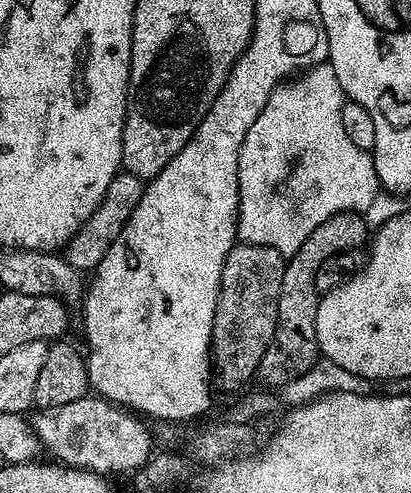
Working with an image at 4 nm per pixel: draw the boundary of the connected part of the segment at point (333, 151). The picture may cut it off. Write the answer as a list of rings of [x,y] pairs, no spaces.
[[[320,64],[307,69],[310,78],[306,78],[306,70],[299,74],[293,75],[291,78],[279,84],[270,94],[270,98],[266,98],[266,106],[262,110],[262,114],[258,114],[258,118],[254,118],[254,126],[250,126],[250,130],[246,130],[246,138],[242,142],[242,150],[238,154],[238,190],[240,191],[240,201],[238,202],[238,210],[236,211],[236,234],[237,237],[245,244],[265,244],[274,250],[278,250],[280,255],[287,258],[294,255],[302,246],[302,242],[306,242],[304,236],[304,144],[312,144],[312,228],[316,230],[322,222],[326,222],[327,218],[333,217],[336,213],[342,212],[359,212],[367,213],[367,209],[375,202],[377,194],[380,194],[380,177],[376,164],[372,160],[371,153],[362,147],[358,147],[346,135],[342,123],[342,106],[346,102],[344,92],[336,92],[336,98],[332,98],[332,102],[326,102],[328,98],[324,96],[316,96],[316,82],[320,76]]]

